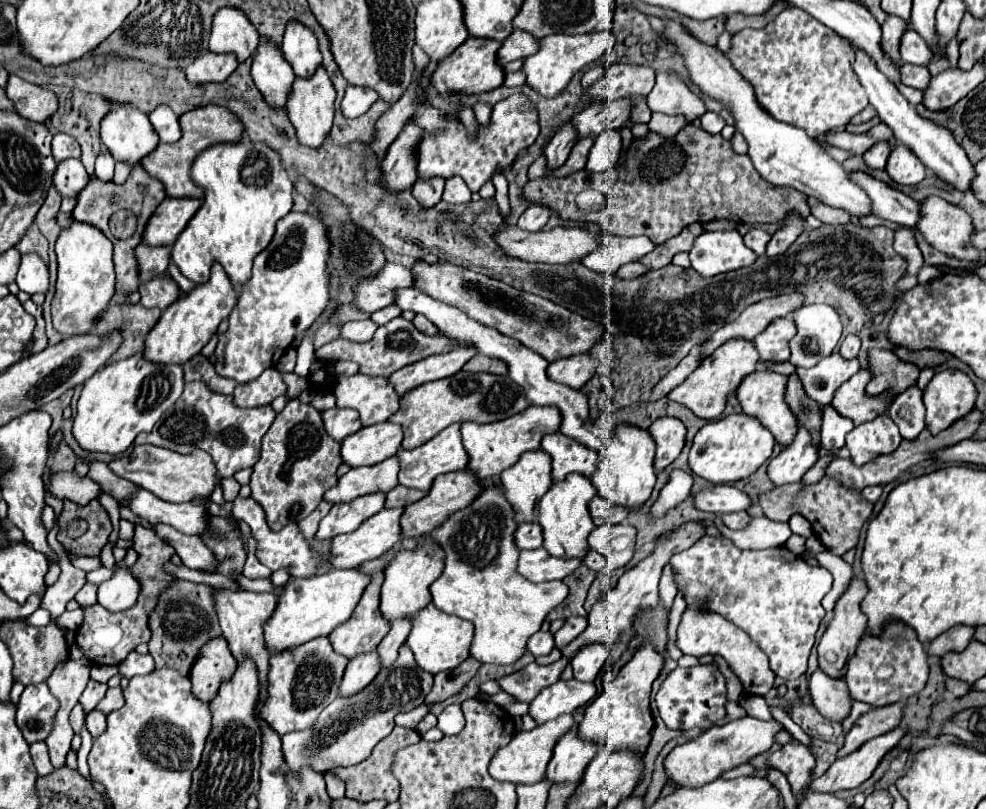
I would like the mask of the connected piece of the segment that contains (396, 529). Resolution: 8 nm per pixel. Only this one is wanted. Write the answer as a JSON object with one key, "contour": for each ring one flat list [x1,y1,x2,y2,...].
{"contour":[[384,508,382,512,374,514,366,524,360,524,354,532,338,534,332,540,332,566,334,568,356,568,358,564,384,556,394,544,400,540,400,516,404,514,404,508]]}

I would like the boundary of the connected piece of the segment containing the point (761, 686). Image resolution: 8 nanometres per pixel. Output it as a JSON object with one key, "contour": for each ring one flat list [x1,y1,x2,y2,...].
{"contour":[[686,608,682,622,678,626,678,640,676,646,682,650,682,654,690,654,690,656,722,656,730,670,738,676,738,680,742,682,744,690,752,696,764,696,772,686,774,686,774,672,768,666,768,656,758,648,758,644,746,636,746,632,742,632,738,626,730,624,728,620,724,620,718,614,710,614,710,612,698,612,696,608]]}

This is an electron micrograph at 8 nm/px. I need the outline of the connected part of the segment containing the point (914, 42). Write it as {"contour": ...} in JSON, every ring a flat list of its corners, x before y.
{"contour":[[908,28,906,36,902,36,900,56,902,56,902,62,926,66,930,62,932,52,930,52,926,40,922,40,922,36,918,36,918,32,914,32,912,28]]}

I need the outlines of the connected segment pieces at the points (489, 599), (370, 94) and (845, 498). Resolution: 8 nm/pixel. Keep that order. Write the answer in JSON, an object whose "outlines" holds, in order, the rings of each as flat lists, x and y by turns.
{"outlines":[[[490,484,468,508,452,514,440,528,426,534,426,538,438,542,446,552,446,568,442,576,432,584,432,600,438,610,460,616,474,624,474,642,470,646,470,656,482,664,506,666,522,658,528,638,540,630,540,624,544,622,546,614,568,596,568,586,564,582,534,584,516,572,518,562,518,548,514,544,516,526,518,524,514,520,514,510,504,498,502,488]],[[348,86,342,100,342,114,346,118,358,118,368,112,368,108,378,100,378,94,372,88]],[[824,476,820,482,810,484,810,486,806,486,802,482,778,486,772,492,762,494,760,502,764,506,772,504,772,508,762,508,762,510,764,510,764,516,774,522,788,522,792,514,802,514,812,524,814,536,820,538,824,548,836,556,846,554,848,550,852,550,858,544,860,530,872,514,872,502,868,502,860,490,846,488,830,476]]]}

